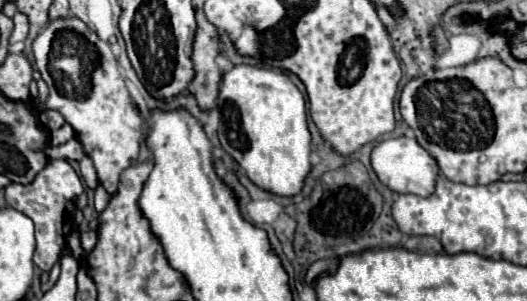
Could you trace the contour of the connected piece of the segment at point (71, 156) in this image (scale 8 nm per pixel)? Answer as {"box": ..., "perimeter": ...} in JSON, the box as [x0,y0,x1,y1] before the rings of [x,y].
{"box":[44,139,84,161],"perimeter":[[[70,139],[64,145],[58,147],[50,147],[48,145],[44,149],[44,153],[48,159],[68,159],[68,161],[80,161],[84,157],[84,149],[80,147],[80,143],[76,139]]]}

